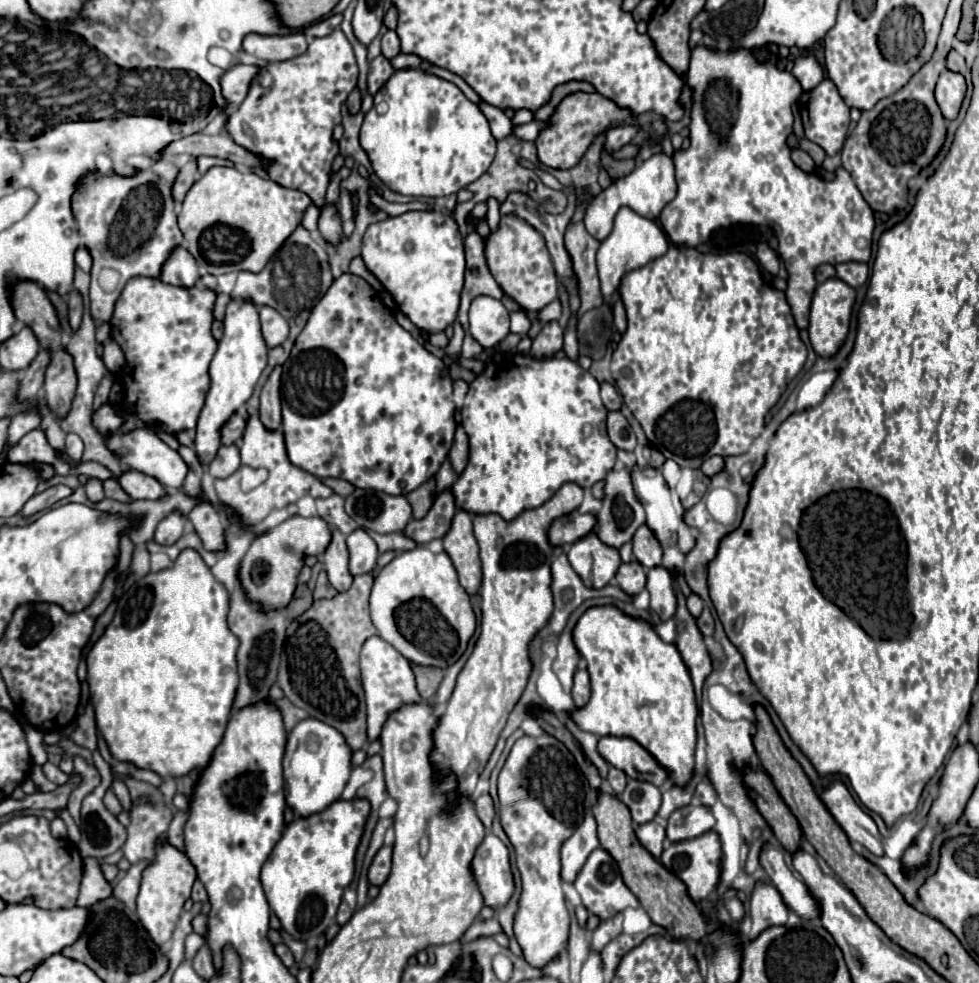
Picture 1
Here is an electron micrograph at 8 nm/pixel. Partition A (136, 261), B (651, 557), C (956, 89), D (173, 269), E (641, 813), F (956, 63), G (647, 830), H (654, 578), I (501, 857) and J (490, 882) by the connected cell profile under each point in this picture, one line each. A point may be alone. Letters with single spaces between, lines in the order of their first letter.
A
B
C
D
E
F
G
H
I J

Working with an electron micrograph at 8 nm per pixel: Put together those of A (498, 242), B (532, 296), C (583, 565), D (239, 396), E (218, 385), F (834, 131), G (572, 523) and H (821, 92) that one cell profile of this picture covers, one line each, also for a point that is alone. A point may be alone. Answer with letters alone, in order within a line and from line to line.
A B
C
D E
F H
G

